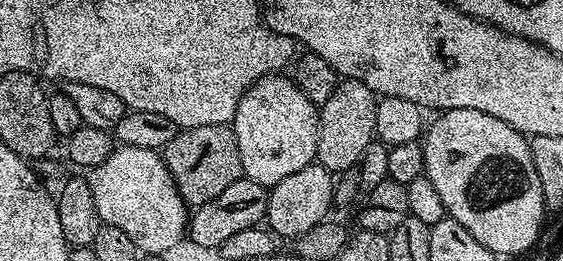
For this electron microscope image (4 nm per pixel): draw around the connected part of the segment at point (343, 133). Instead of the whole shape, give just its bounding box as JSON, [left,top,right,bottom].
[315,78,377,174]

